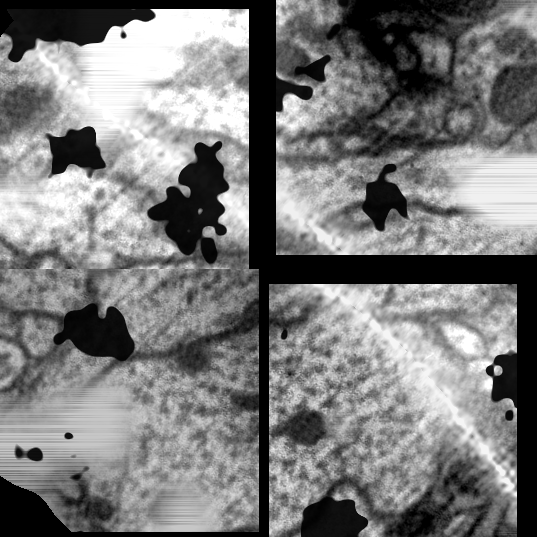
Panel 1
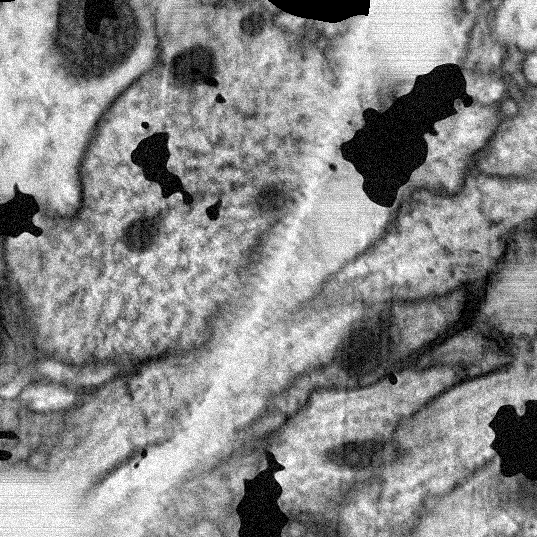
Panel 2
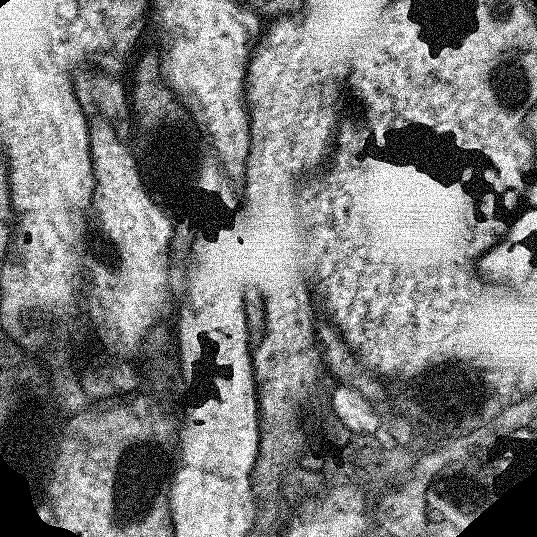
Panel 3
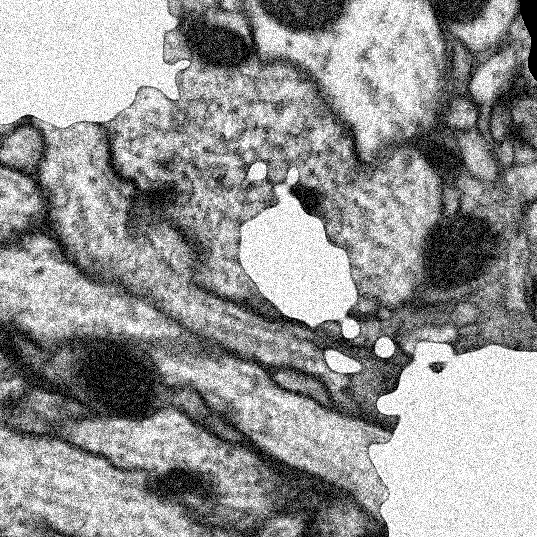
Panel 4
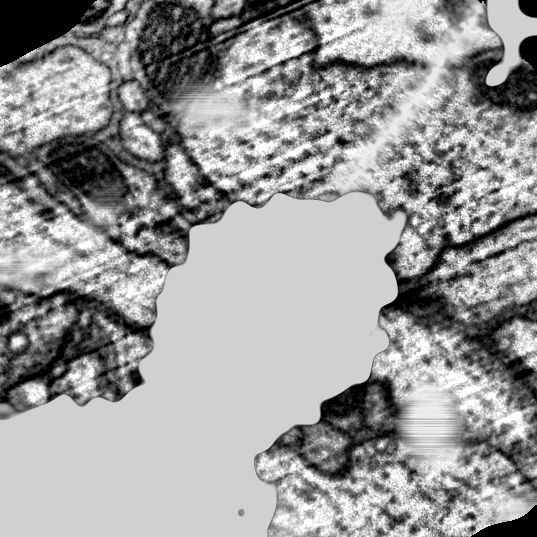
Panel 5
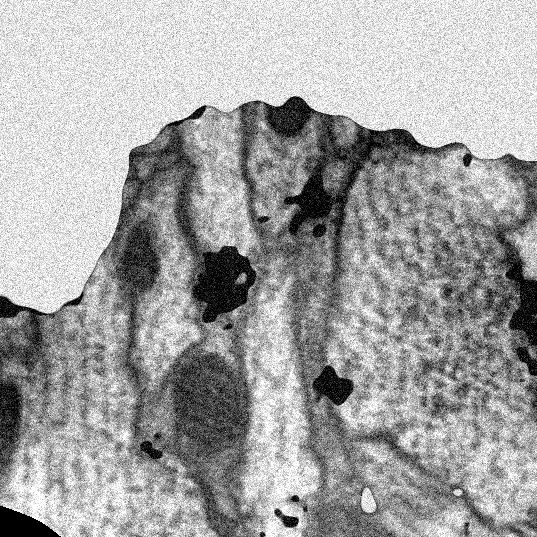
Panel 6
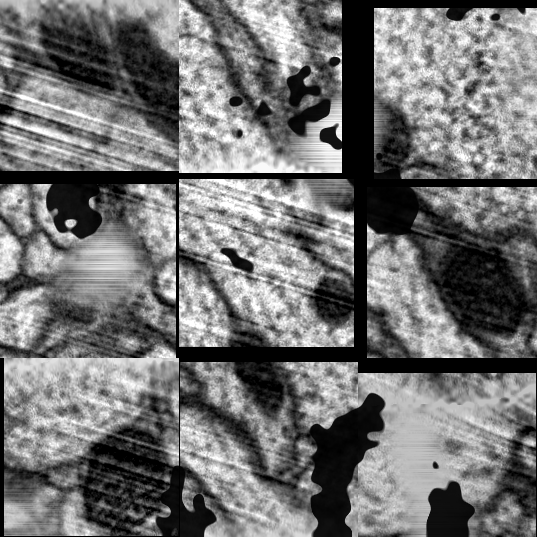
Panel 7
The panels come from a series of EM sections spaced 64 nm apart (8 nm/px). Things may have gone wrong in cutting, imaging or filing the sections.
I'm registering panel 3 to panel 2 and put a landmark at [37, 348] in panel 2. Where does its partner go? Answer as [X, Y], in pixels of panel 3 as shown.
[398, 389]

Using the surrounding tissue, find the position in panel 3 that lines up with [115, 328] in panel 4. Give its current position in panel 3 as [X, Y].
[213, 127]

